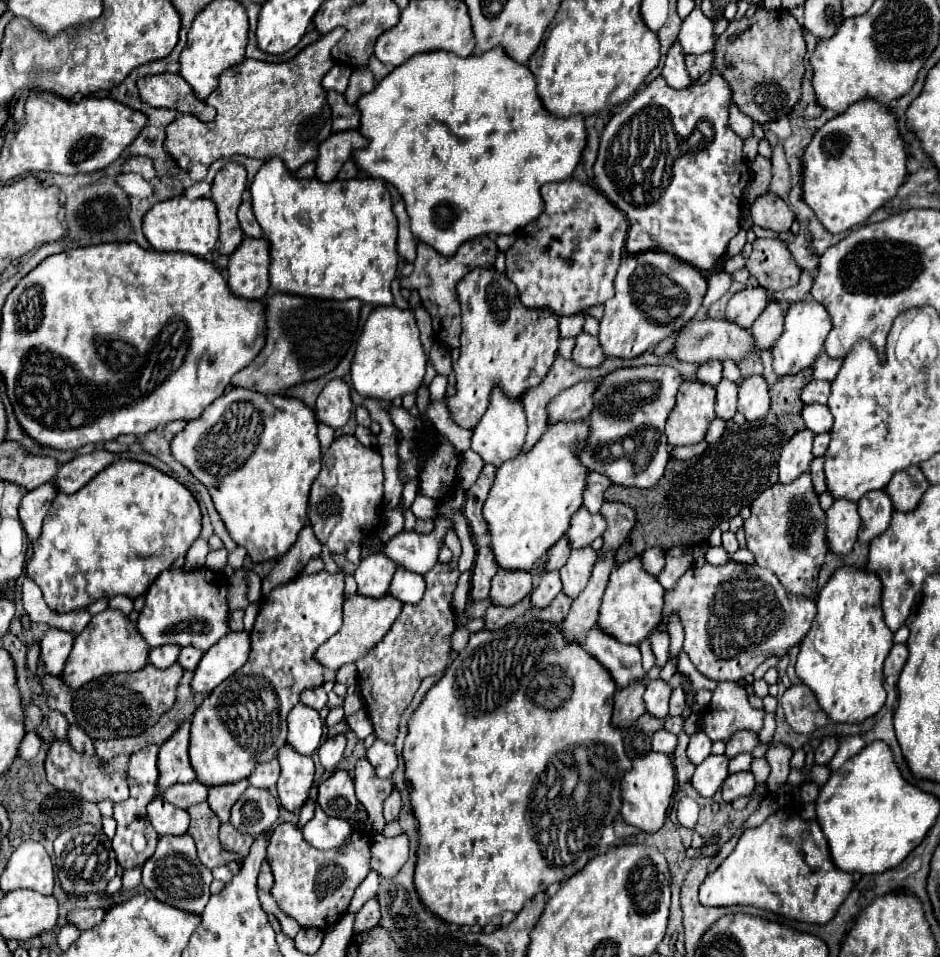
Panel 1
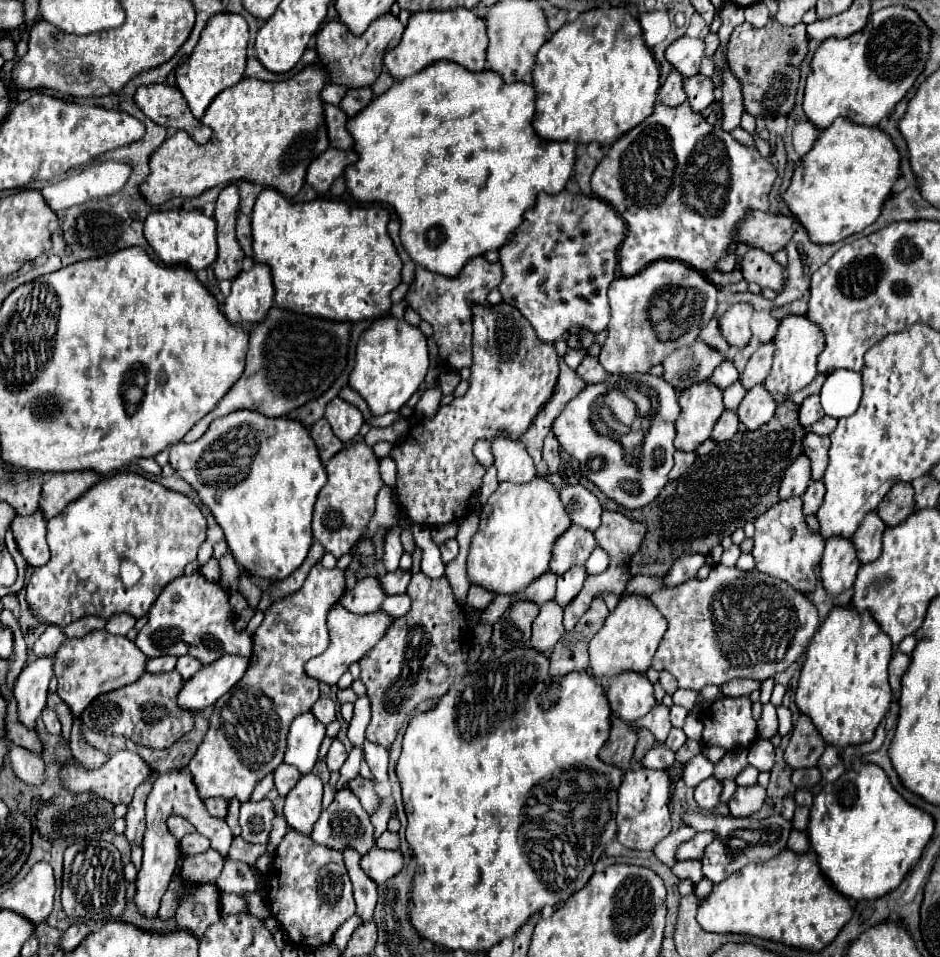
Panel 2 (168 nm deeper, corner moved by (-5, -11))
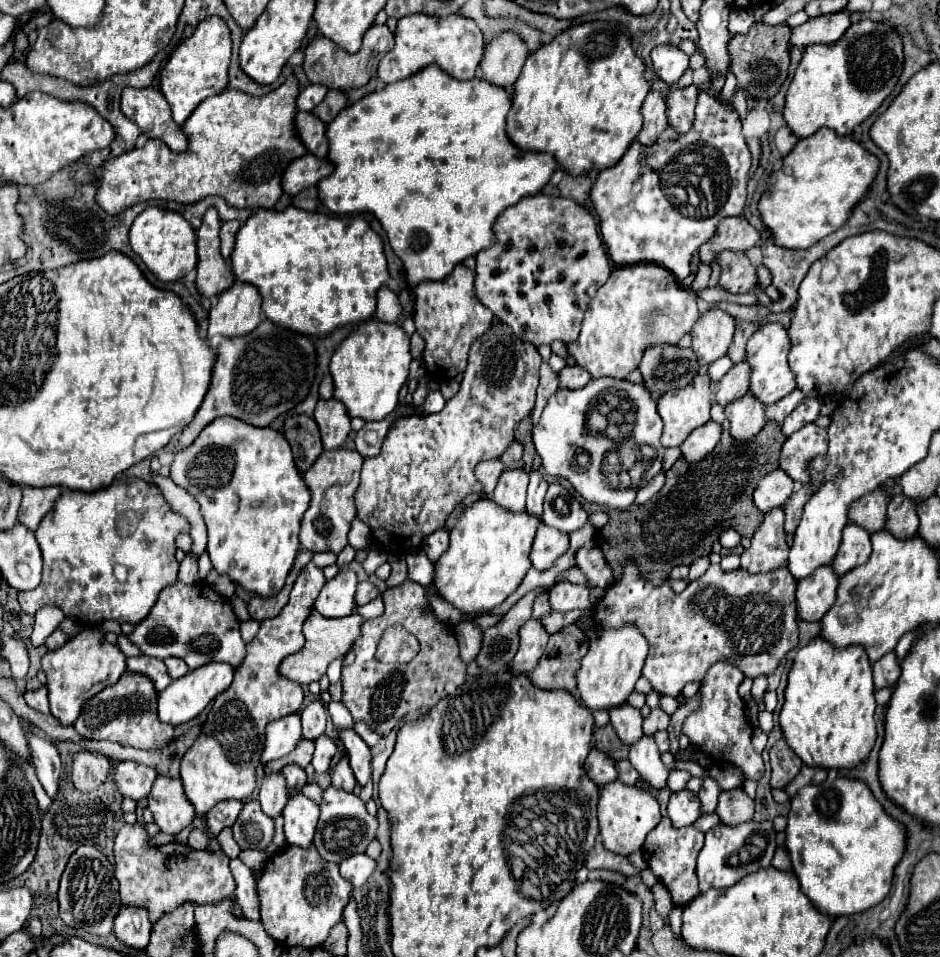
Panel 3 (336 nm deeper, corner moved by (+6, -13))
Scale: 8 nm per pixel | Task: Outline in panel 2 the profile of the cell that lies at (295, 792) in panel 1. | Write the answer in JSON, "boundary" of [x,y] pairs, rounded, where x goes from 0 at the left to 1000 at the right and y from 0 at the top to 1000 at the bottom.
{"boundary":[[[320,810],[316,820],[303,833],[303,856],[310,866],[329,873],[341,852],[344,818],[337,810]]]}

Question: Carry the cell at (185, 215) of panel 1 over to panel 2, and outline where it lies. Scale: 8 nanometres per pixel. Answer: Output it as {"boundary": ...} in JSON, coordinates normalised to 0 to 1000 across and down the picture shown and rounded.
{"boundary":[[[214,218],[161,220],[154,229],[154,250],[176,277],[199,277],[203,283],[220,281],[231,271],[231,233]]]}

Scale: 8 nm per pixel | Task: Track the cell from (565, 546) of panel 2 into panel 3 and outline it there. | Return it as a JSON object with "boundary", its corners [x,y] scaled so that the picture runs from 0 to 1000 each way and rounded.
{"boundary":[[[574,549],[570,555],[570,563],[566,567],[564,586],[566,592],[572,597],[585,595],[594,582],[598,582],[606,572],[606,559],[583,549]]]}

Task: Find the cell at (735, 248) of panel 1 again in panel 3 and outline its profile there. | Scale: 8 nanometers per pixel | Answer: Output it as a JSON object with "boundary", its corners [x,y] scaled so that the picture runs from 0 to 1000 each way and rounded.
{"boundary":[[[745,277],[743,285],[740,285],[740,292],[738,292],[738,296],[734,298],[734,304],[736,304],[736,306],[743,306],[743,304],[747,304],[747,302],[753,298],[753,292],[755,292],[755,279],[751,279],[751,277]]]}

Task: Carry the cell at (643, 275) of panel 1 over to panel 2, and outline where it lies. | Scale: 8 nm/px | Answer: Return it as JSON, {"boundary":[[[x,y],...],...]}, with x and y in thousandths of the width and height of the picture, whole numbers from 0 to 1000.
{"boundary":[[[714,271],[697,273],[678,287],[654,292],[648,300],[648,350],[637,379],[648,390],[688,390],[718,365],[733,363],[744,354],[746,342],[761,329],[763,306],[765,302],[746,283]]]}

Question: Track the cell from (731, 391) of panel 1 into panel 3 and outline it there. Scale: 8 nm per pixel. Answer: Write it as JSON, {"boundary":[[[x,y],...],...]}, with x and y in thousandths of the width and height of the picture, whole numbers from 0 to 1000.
{"boundary":[[[753,440],[751,444],[738,448],[732,459],[726,463],[726,478],[734,484],[749,480],[751,475],[755,475],[755,471],[760,471],[764,459],[766,459],[766,444],[760,440]]]}

